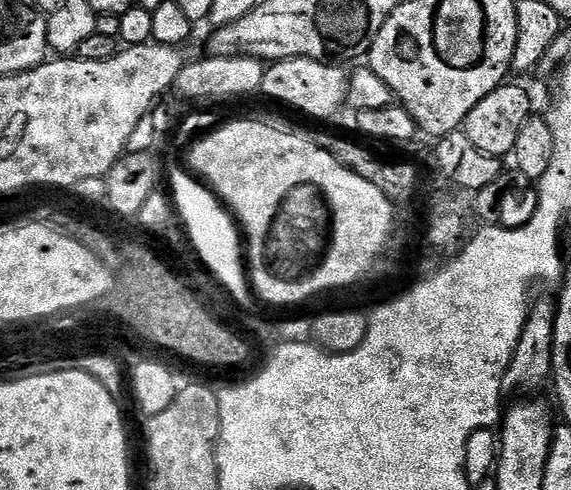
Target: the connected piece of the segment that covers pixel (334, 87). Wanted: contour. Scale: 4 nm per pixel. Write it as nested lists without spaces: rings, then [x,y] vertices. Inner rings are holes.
[[[305,56],[269,63],[264,69],[260,92],[280,104],[289,104],[308,116],[324,120],[327,116],[334,115],[340,107],[343,109],[348,99],[349,73],[332,64],[335,63],[311,60]]]

